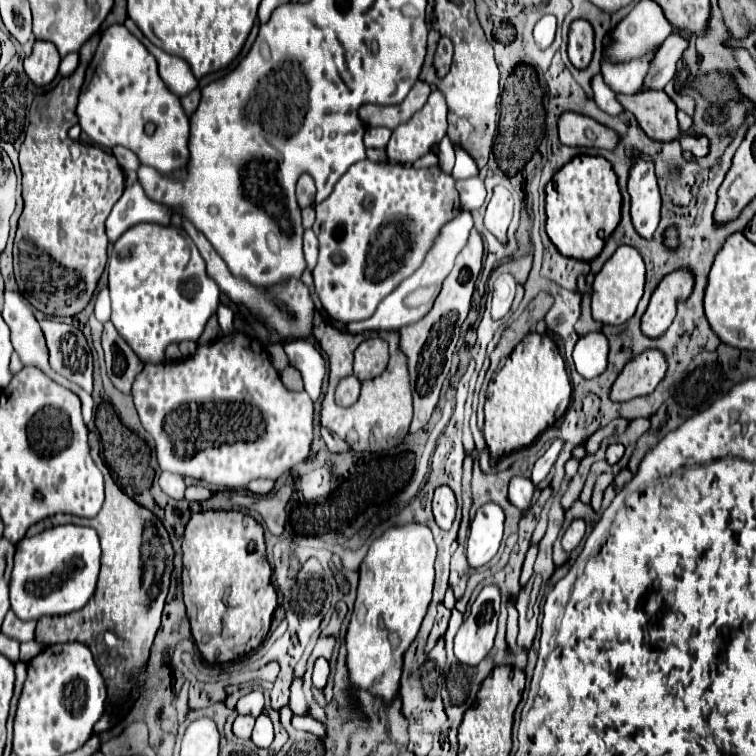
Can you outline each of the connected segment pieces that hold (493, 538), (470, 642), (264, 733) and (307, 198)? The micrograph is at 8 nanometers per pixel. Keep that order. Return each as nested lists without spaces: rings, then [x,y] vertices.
[[[492,503],[482,505],[470,525],[468,537],[468,565],[484,567],[498,551],[504,529],[504,511]]]
[[[486,585],[472,603],[470,615],[464,619],[454,637],[454,655],[460,663],[476,667],[492,649],[500,615],[500,589]]]
[[[266,713],[256,719],[252,741],[254,741],[256,747],[270,747],[272,745],[272,741],[274,741],[274,729],[272,729],[272,721],[270,721],[270,717]]]
[[[302,175],[296,185],[296,197],[300,207],[310,207],[314,205],[314,195],[316,195],[316,185],[310,175]]]

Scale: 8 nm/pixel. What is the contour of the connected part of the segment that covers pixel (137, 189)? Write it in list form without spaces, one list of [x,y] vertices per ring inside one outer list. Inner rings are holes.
[[[136,181],[130,187],[126,187],[124,195],[116,201],[112,213],[106,219],[106,235],[110,243],[114,243],[126,229],[138,225],[138,223],[158,223],[168,225],[174,211],[164,205],[152,201],[142,185]]]

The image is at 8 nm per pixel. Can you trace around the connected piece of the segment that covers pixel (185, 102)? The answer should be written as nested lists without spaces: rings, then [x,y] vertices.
[[[194,89],[194,91],[188,93],[186,97],[182,97],[180,101],[182,101],[182,107],[184,107],[186,115],[192,115],[192,113],[198,109],[198,103],[200,103],[200,91]]]

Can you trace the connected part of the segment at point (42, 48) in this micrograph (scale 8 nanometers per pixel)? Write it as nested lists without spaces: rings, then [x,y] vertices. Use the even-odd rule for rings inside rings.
[[[36,41],[32,53],[24,59],[24,69],[34,85],[48,85],[58,73],[60,55],[50,41]]]

